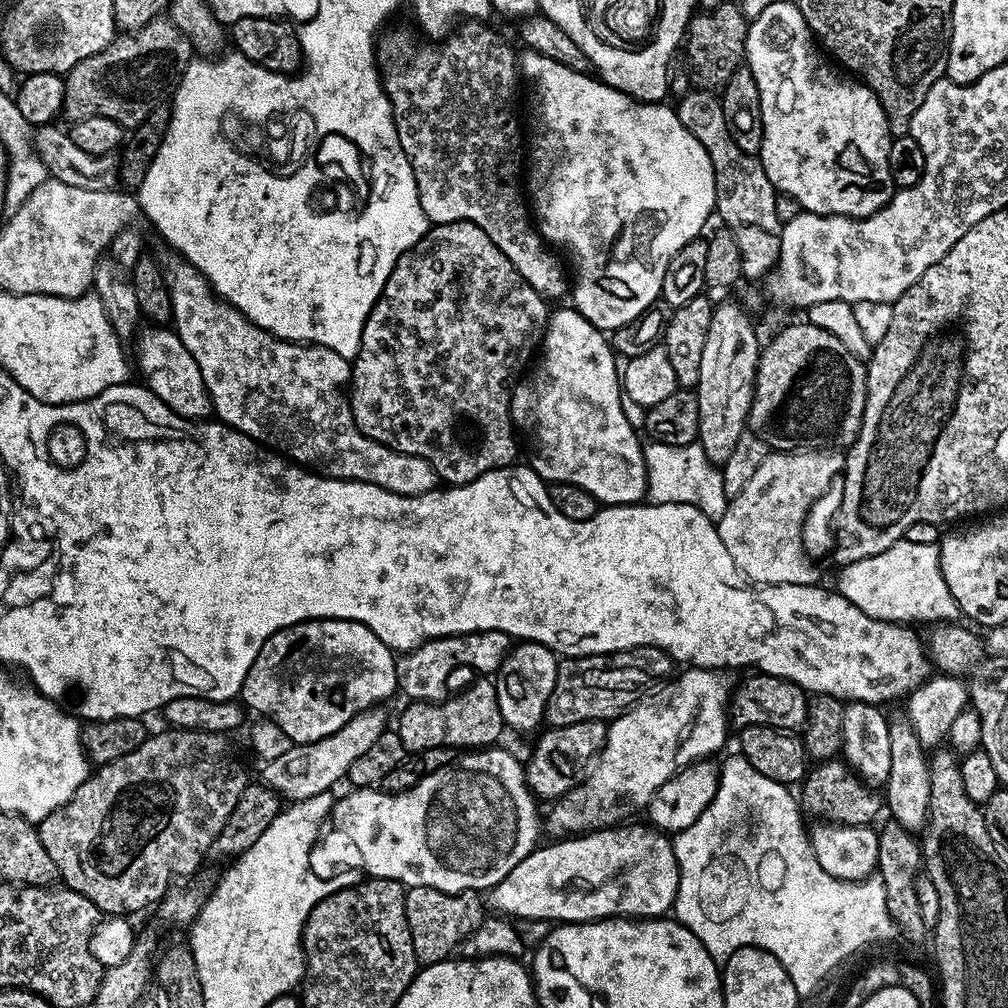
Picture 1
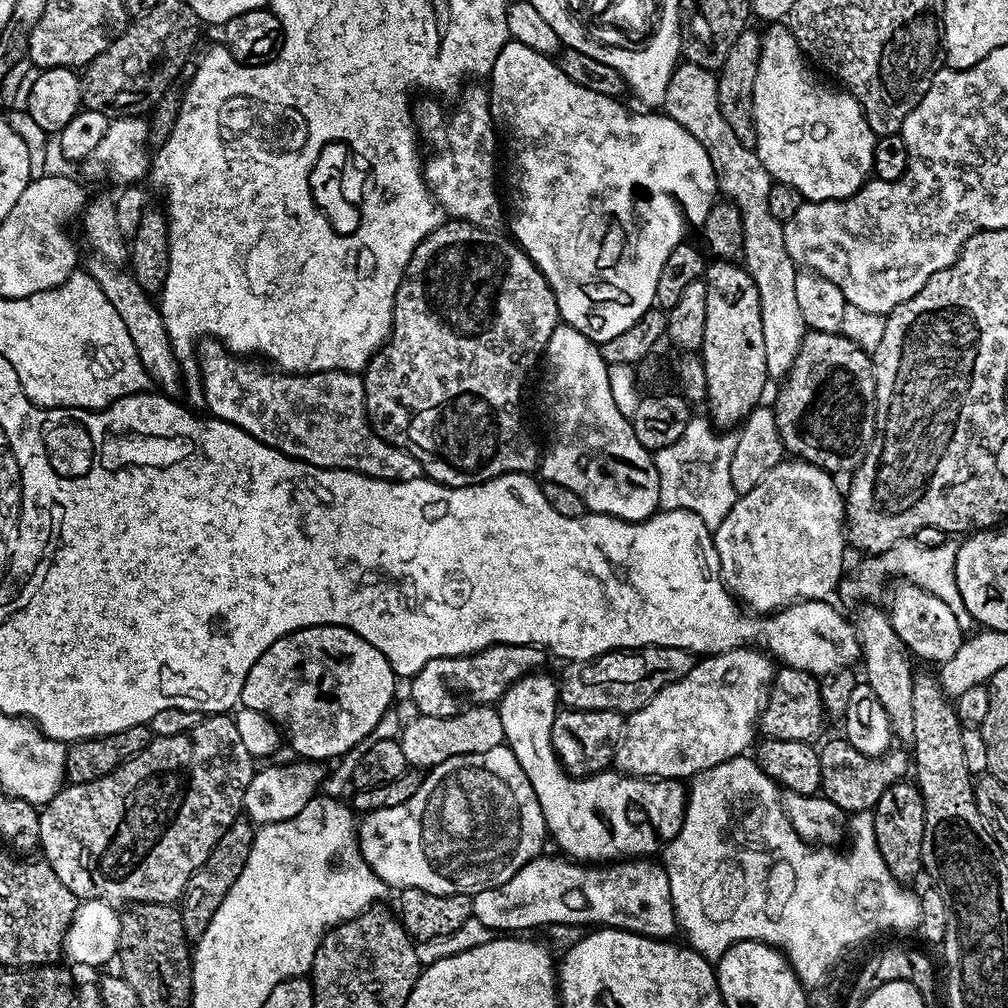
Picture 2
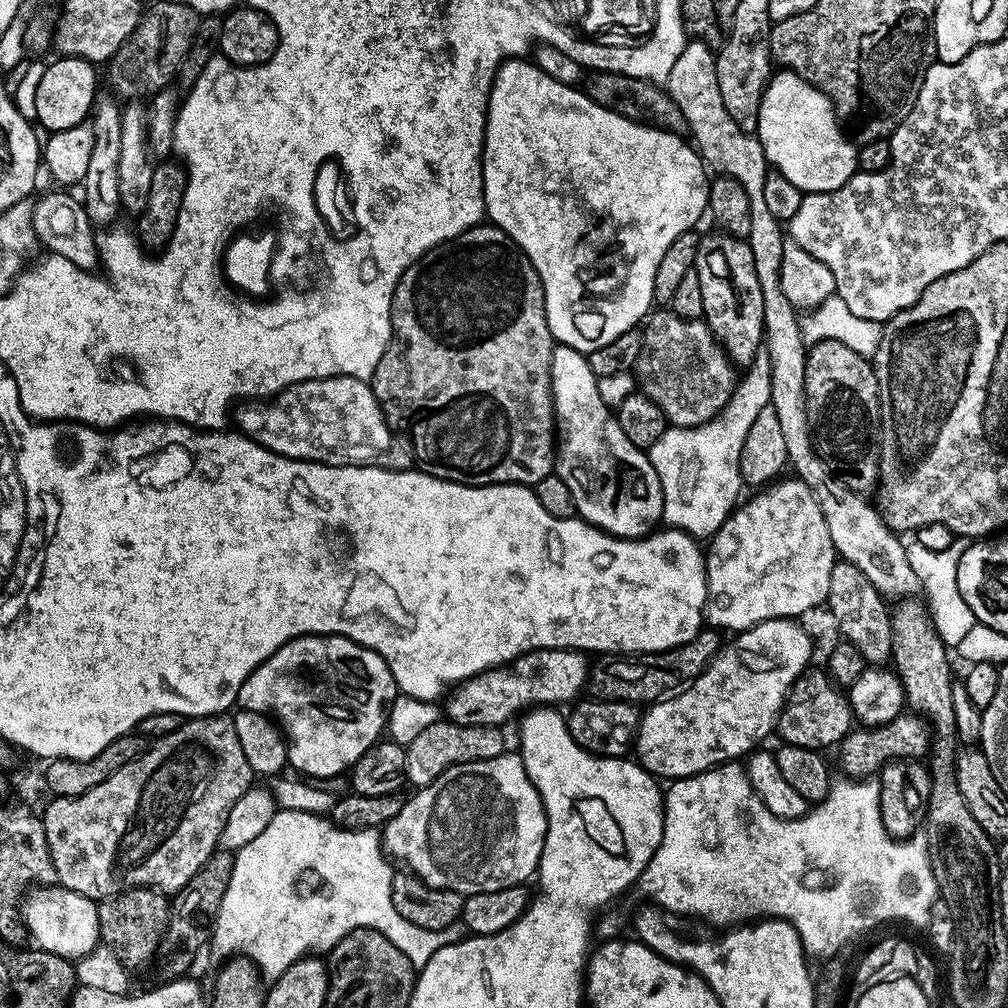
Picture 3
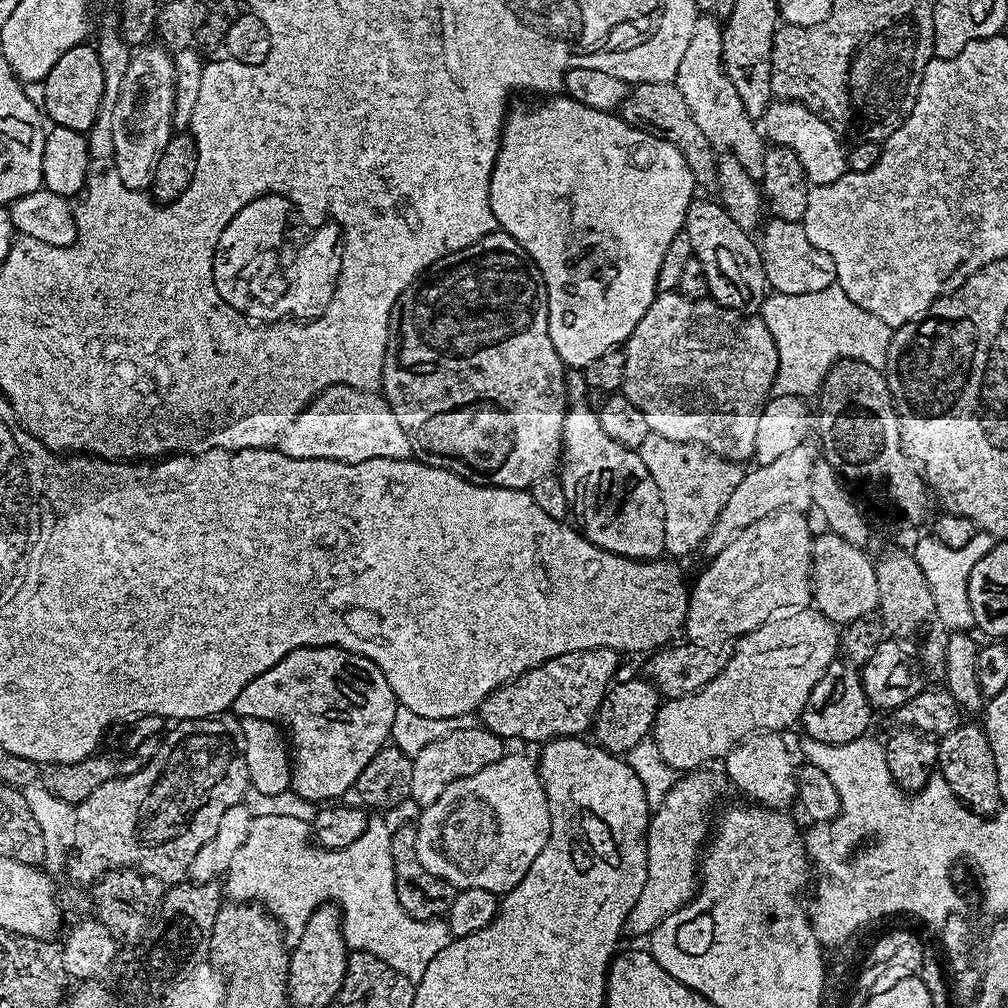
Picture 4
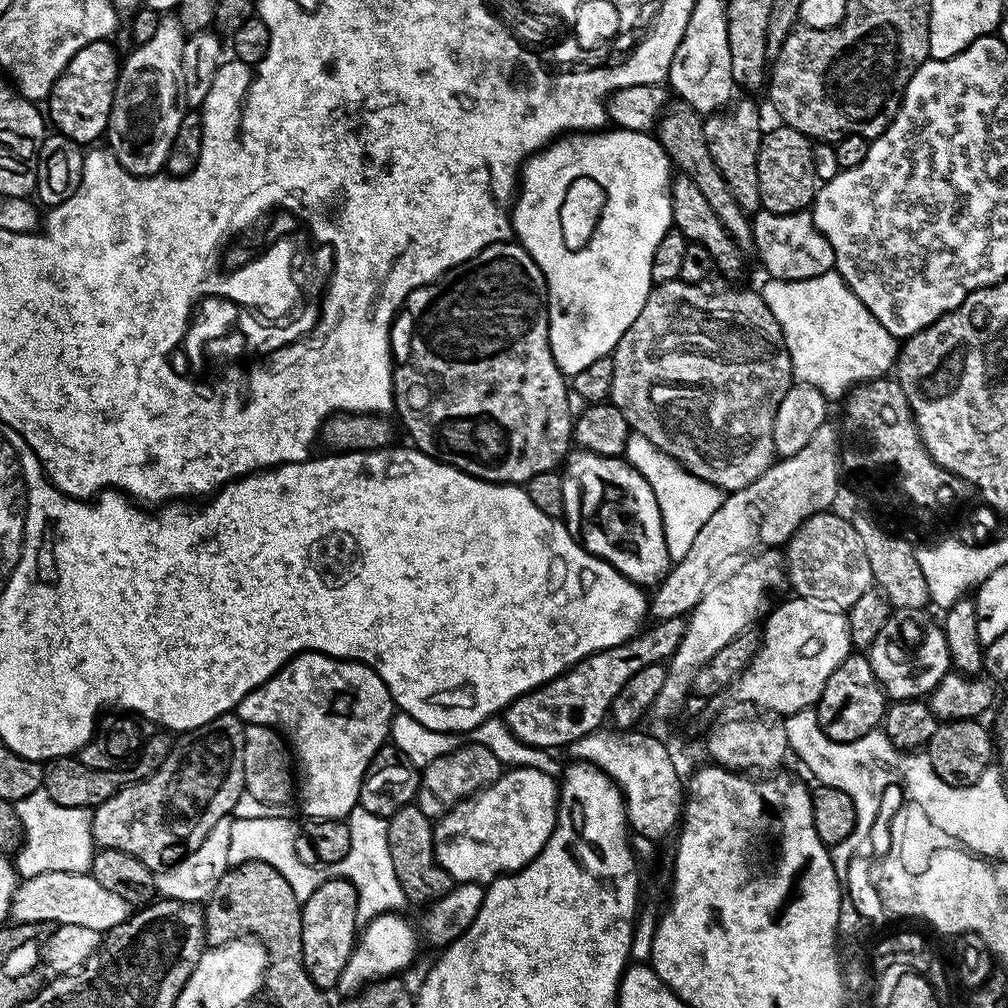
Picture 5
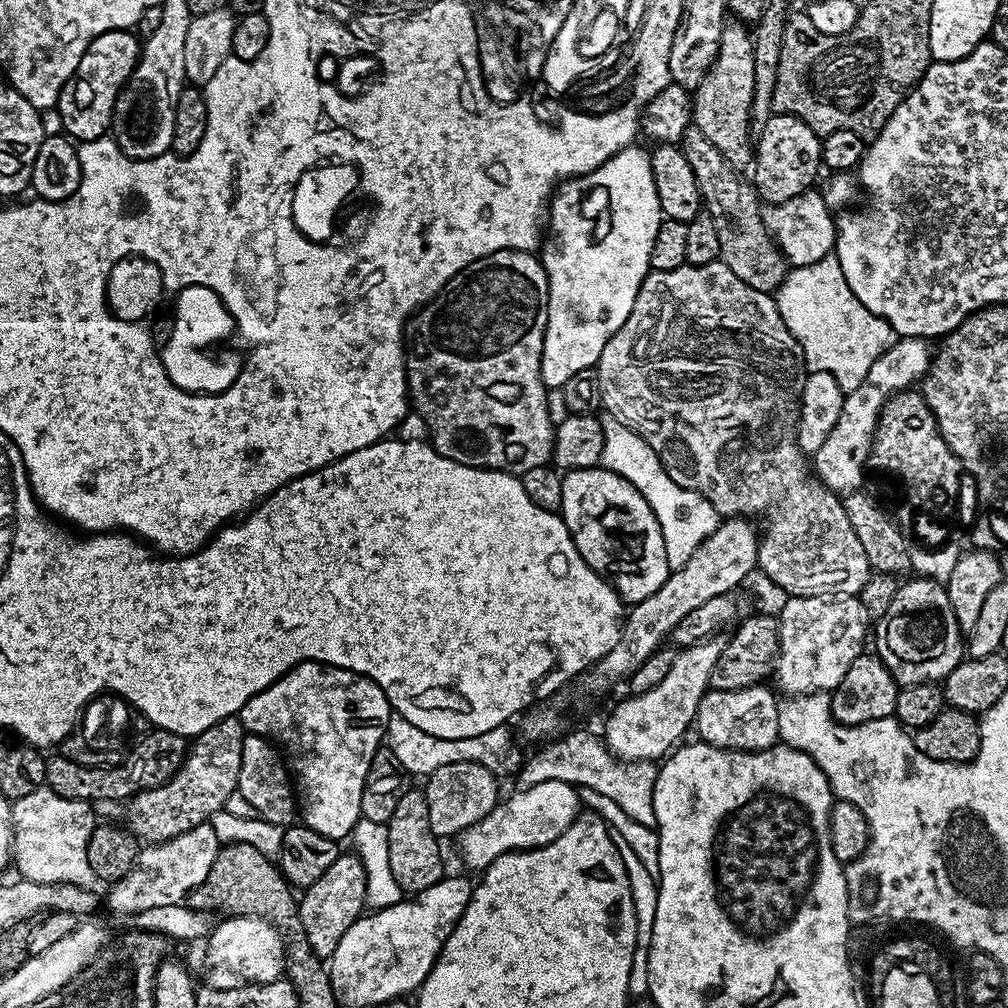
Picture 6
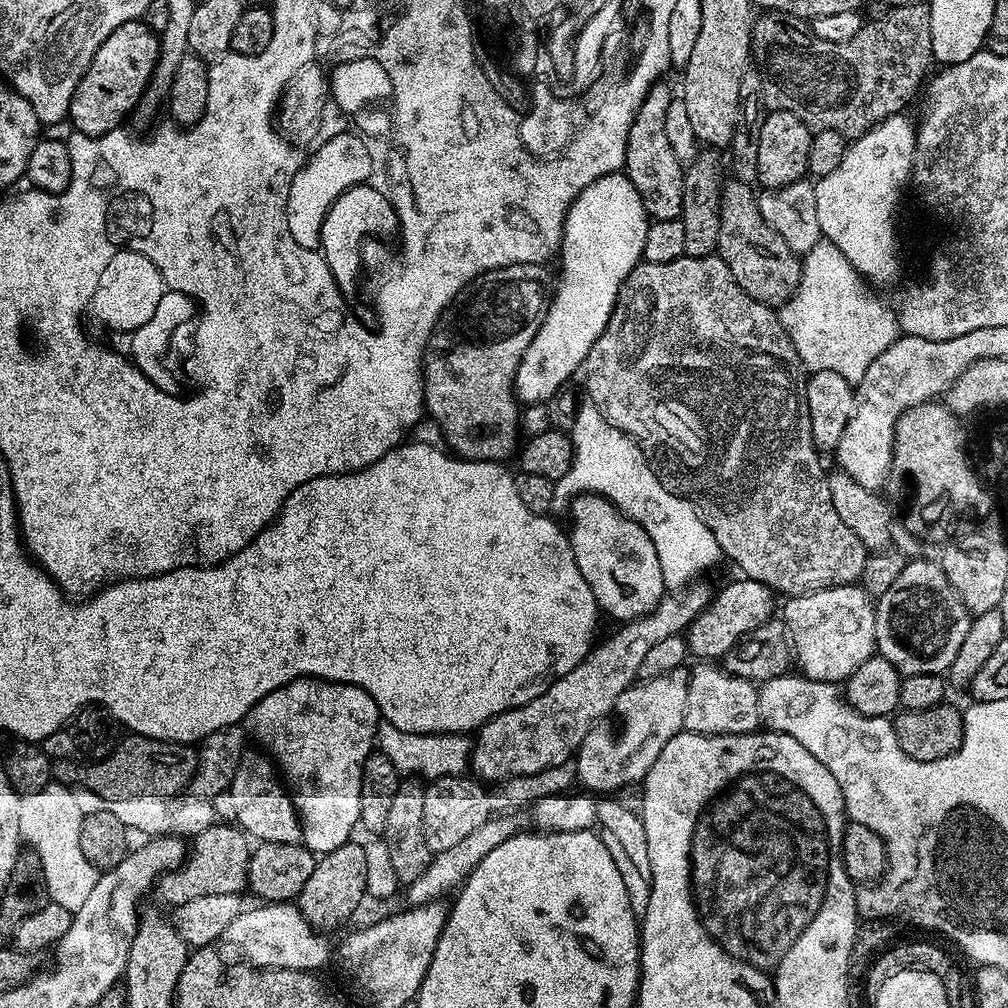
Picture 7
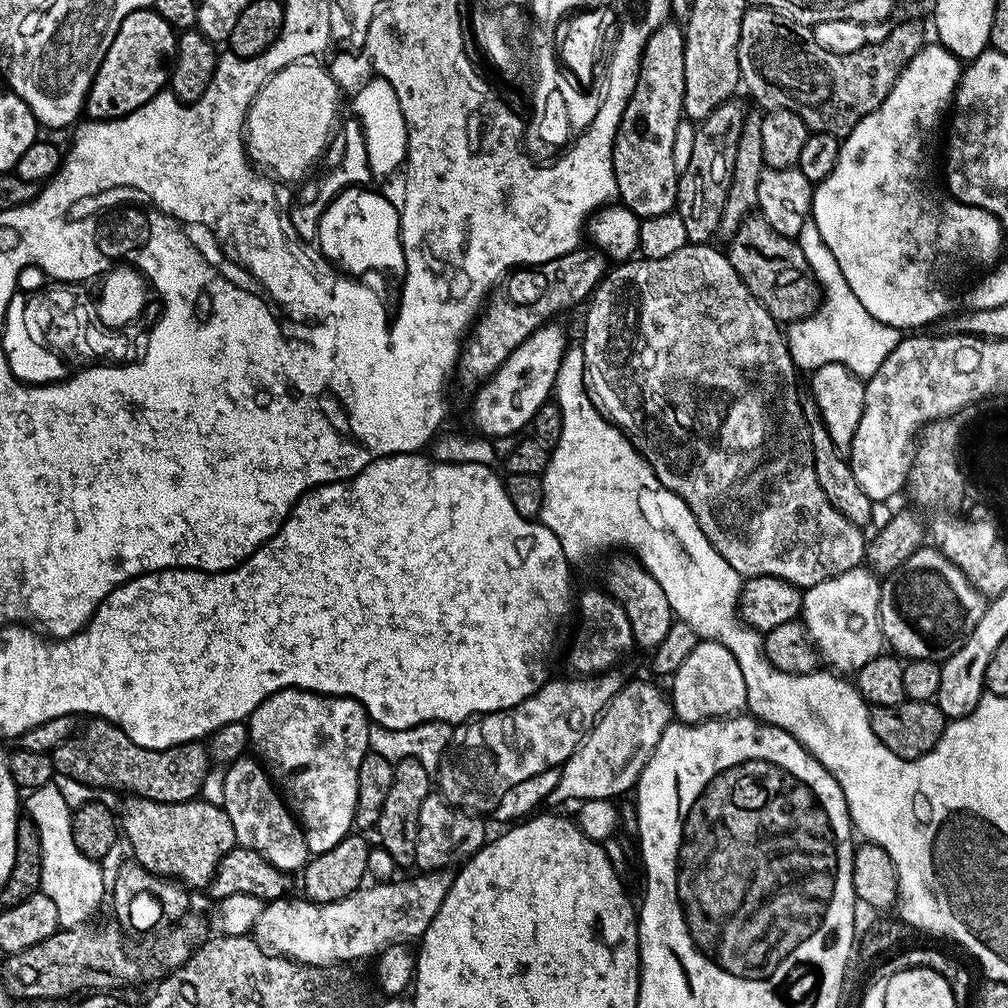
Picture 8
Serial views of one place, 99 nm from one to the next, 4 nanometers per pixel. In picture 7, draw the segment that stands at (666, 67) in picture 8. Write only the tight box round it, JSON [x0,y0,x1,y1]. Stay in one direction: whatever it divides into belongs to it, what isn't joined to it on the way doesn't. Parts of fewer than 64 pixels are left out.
[624,82,685,220]

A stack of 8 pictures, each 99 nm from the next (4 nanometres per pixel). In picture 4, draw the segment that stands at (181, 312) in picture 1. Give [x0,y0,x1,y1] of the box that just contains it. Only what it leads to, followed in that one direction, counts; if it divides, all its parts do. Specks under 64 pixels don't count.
[278,384,414,464]

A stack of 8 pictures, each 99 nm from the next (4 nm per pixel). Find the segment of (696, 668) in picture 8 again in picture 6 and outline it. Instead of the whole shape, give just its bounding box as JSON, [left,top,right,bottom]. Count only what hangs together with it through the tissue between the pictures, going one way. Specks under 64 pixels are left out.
[694,684,780,752]

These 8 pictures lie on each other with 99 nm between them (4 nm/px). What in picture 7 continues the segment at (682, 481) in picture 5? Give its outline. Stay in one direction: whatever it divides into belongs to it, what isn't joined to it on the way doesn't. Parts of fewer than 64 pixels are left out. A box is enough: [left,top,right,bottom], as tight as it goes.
[555,402,722,589]

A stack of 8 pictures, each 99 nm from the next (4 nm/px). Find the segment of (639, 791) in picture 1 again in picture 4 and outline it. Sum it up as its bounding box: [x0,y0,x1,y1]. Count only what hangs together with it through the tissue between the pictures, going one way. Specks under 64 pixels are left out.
[650,606,840,774]

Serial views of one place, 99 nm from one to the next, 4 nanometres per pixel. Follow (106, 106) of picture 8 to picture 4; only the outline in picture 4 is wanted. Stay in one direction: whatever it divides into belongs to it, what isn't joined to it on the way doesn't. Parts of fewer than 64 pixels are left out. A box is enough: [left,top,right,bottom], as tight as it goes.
[42,42,104,134]

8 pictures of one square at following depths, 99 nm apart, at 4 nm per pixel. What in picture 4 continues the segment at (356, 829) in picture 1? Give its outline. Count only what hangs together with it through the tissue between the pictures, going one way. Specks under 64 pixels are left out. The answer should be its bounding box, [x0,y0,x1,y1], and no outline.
[414,754,550,894]

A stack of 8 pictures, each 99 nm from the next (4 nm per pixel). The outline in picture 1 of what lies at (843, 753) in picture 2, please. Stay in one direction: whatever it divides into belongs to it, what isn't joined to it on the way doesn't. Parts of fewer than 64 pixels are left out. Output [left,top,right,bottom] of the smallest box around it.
[798,758,882,826]

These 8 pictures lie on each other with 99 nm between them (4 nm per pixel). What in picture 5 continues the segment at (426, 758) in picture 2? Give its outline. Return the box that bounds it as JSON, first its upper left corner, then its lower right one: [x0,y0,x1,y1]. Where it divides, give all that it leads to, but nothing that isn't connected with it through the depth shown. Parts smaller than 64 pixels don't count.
[415,742,502,818]

